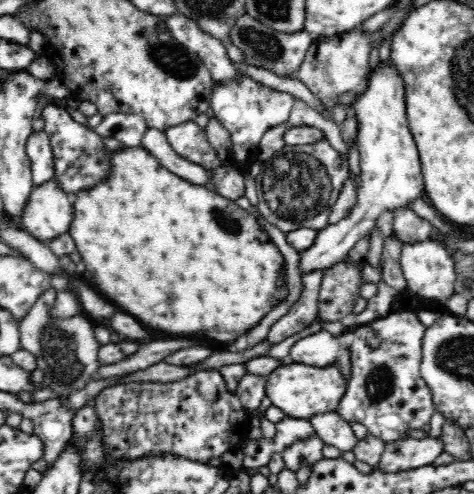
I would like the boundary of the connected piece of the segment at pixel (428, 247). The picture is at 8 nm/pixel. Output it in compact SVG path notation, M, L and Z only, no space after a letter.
M396 232L393 235L401 246L400 263L407 287L422 298L428 298L437 303L450 300L450 297L454 295L456 266L449 248L435 236L428 240L422 240L420 243L402 243L402 240L396 236Z

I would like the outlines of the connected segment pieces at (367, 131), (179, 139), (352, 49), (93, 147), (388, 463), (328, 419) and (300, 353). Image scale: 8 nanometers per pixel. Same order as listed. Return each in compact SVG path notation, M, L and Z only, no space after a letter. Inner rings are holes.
M380 63L372 72L363 93L355 102L358 119L356 144L361 173L357 188L357 203L351 216L317 232L316 241L300 258L300 272L331 269L348 258L349 251L360 238L369 237L379 216L385 211L408 209L414 200L426 199L424 172L418 147L411 133L406 114L404 79L390 63Z
M195 121L167 128L164 133L170 146L178 155L182 155L182 158L210 170L221 166L220 157L210 144L206 131Z
M361 26L332 35L324 42L312 43L303 63L291 78L303 82L317 96L325 108L331 111L337 104L337 98L344 93L357 91L364 83L370 70L370 52L372 52L372 33L362 31Z
M52 102L44 106L41 117L44 119L45 127L43 130L49 136L52 145L52 159L54 159L54 180L58 180L61 188L69 197L74 198L78 192L86 192L94 185L106 180L109 175L109 156L112 152L108 151L102 143L100 135L89 125L82 125L72 119L68 109L58 107Z
M429 434L420 439L408 437L386 443L381 460L377 466L383 472L406 472L414 468L433 465L437 456L443 452L442 439Z
M336 411L318 413L307 419L324 444L336 446L341 453L351 451L359 441L352 431L351 423L344 420Z
M322 330L296 341L291 346L288 356L294 363L325 367L334 364L341 351L336 336Z

